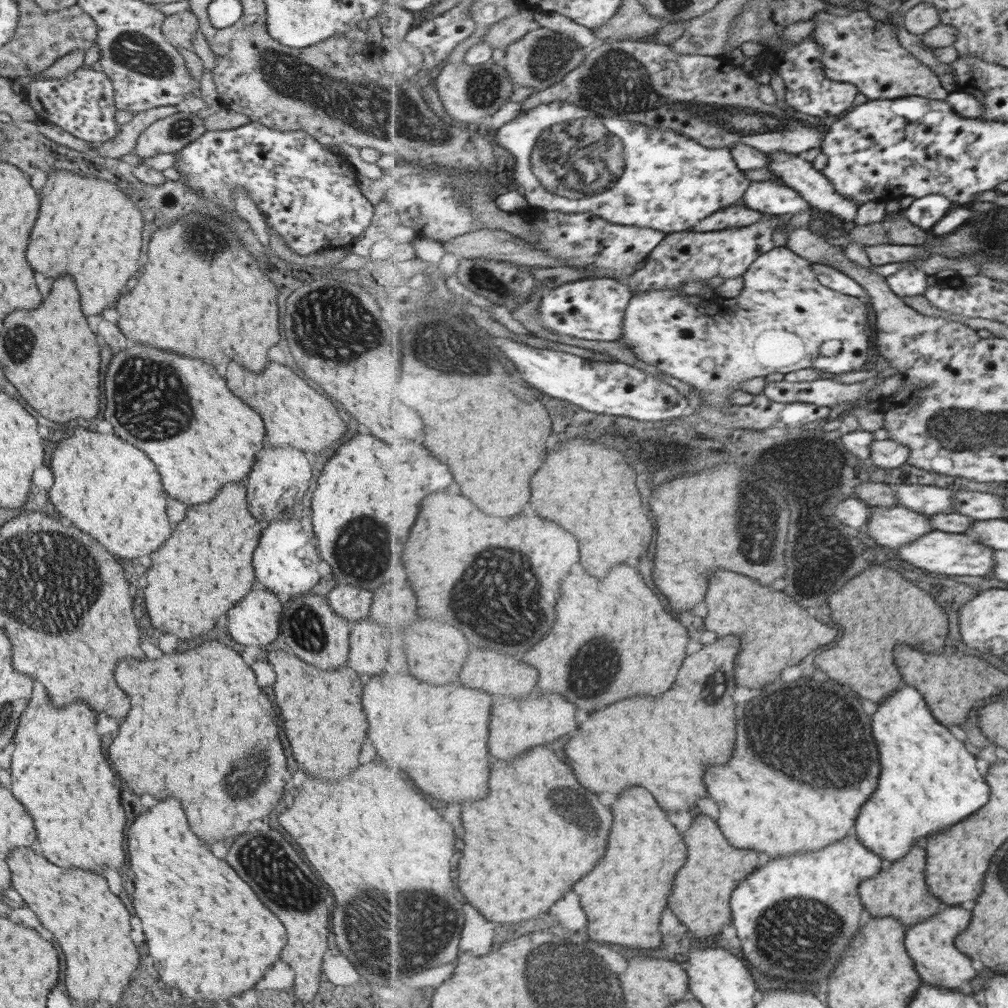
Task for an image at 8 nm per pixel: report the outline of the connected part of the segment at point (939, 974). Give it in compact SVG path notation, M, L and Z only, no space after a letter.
M957 905L942 910L936 916L932 916L920 924L907 928L908 953L914 960L917 972L924 983L952 989L959 988L961 980L973 980L977 976L978 973L973 968L971 957L963 954L961 950L957 950L957 946L955 946L955 940L969 926L969 922L971 922L971 912L965 908L959 908Z

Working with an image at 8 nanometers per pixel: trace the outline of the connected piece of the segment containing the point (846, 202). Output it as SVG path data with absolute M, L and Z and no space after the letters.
M773 152L773 155L767 156L771 163L767 167L773 174L777 175L791 188L809 202L810 205L820 210L832 214L845 223L853 223L853 218L857 216L860 204L853 199L842 195L833 184L833 181L821 171L813 167L813 163L799 157L799 155L789 154L789 152Z

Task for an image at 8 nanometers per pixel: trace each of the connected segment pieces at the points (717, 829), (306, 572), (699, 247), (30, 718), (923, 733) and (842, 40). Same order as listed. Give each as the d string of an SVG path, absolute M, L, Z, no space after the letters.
M706 814L697 815L691 824L684 836L689 846L689 866L685 866L681 878L677 878L677 890L673 890L673 898L669 898L669 906L683 922L681 929L705 939L720 934L724 926L732 923L732 892L742 880L750 878L759 866L766 864L767 859L756 850L733 846L718 821Z
M298 512L269 522L263 536L259 538L257 550L253 552L253 570L257 582L261 584L261 588L277 596L280 603L306 594L320 578L315 571L319 562L317 550L307 543L311 540L303 534L305 532L301 529L301 522L294 520L296 515Z
M764 214L757 224L748 227L732 227L715 232L671 233L652 250L645 259L644 267L631 275L630 290L634 295L646 290L681 290L683 293L681 288L691 280L706 283L716 276L726 279L744 276L762 254L775 248L771 236L780 218Z
M47 702L37 708L27 706L13 740L11 794L31 816L39 836L35 840L47 862L81 864L59 868L99 872L103 866L117 864L119 868L123 864L125 816L117 796L121 780L101 754L93 720L95 714L85 702L73 702L63 710L51 708Z
M903 688L881 704L875 714L873 734L881 746L881 786L877 788L877 794L873 794L873 802L865 806L865 814L860 814L856 822L856 834L869 850L891 863L908 856L914 846L920 844L919 840L927 841L931 834L955 826L973 812L984 808L992 798L992 788L977 768L977 757L949 732L947 725L935 720L925 698L915 688Z
M866 10L853 11L844 17L826 11L810 18L817 21L812 36L823 48L824 69L837 83L851 83L868 100L921 96L931 100L947 100L947 92L939 76L901 46L897 39L897 26L886 20L876 20Z

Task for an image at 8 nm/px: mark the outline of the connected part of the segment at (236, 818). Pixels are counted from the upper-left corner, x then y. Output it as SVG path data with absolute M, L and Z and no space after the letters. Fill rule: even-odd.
M207 642L181 654L163 654L159 660L127 658L115 666L115 682L123 692L127 692L131 710L119 726L119 734L111 742L107 756L115 772L135 794L149 794L157 800L179 800L191 832L205 844L227 840L223 836L231 838L243 834L251 820L261 820L277 806L285 786L283 778L287 776L283 750L277 738L277 714L267 696L257 688L253 672L233 650L219 642Z

